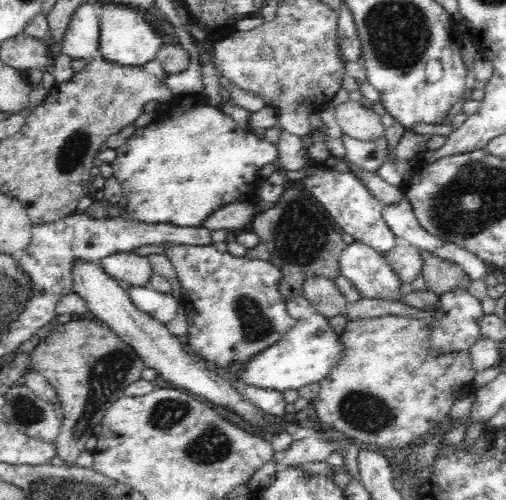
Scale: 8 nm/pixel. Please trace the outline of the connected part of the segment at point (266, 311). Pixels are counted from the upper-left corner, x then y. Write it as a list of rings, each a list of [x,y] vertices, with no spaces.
[[[164,243],[166,256],[176,270],[176,275],[183,288],[183,297],[187,299],[187,320],[189,347],[207,361],[217,363],[221,369],[235,373],[245,371],[245,365],[257,354],[277,343],[293,327],[296,320],[285,308],[287,299],[279,290],[283,271],[271,260],[247,255],[233,255],[231,252],[219,252],[214,245],[196,246],[193,244]]]

